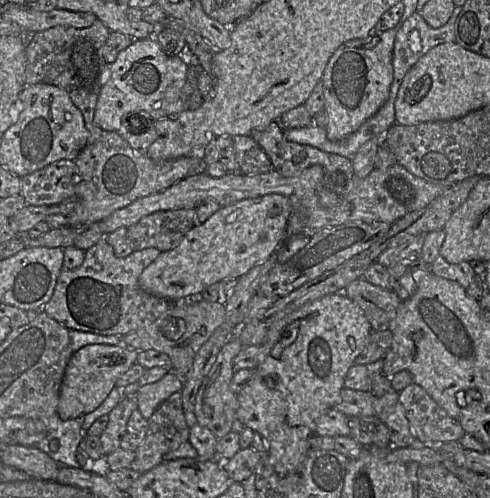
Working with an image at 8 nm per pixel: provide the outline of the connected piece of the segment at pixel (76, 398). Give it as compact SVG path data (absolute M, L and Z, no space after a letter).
M90 344L73 352L61 384L58 416L65 421L94 411L107 398L118 379L137 362L137 355L137 350L107 344Z

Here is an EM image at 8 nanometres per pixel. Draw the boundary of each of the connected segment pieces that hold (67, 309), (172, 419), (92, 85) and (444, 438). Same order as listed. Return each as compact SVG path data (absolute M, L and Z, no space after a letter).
M103 238L85 251L81 266L61 270L52 297L40 310L69 330L124 336L141 329L155 321L175 302L151 295L139 285L141 273L160 253L156 248L146 248L119 258Z
M181 393L168 397L148 419L148 430L135 451L130 468L145 473L163 461L163 456L188 441L189 427L182 408Z
M96 19L88 28L56 26L42 32L27 33L30 37L26 38L25 86L45 83L63 89L82 113L89 131L88 144L95 143L103 134L103 130L93 123L93 117L107 75L103 47L109 34L110 30L104 23Z
M412 382L399 392L399 400L417 439L416 444L438 445L459 441L466 434L461 424L449 416L420 385Z

